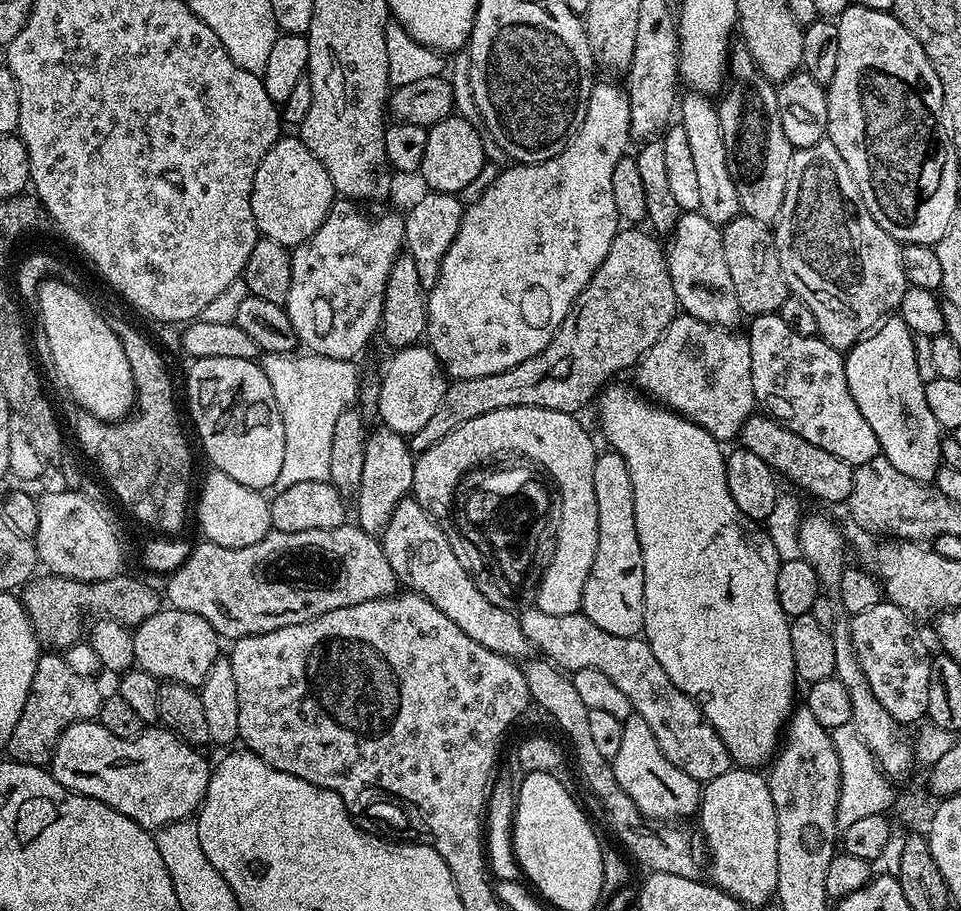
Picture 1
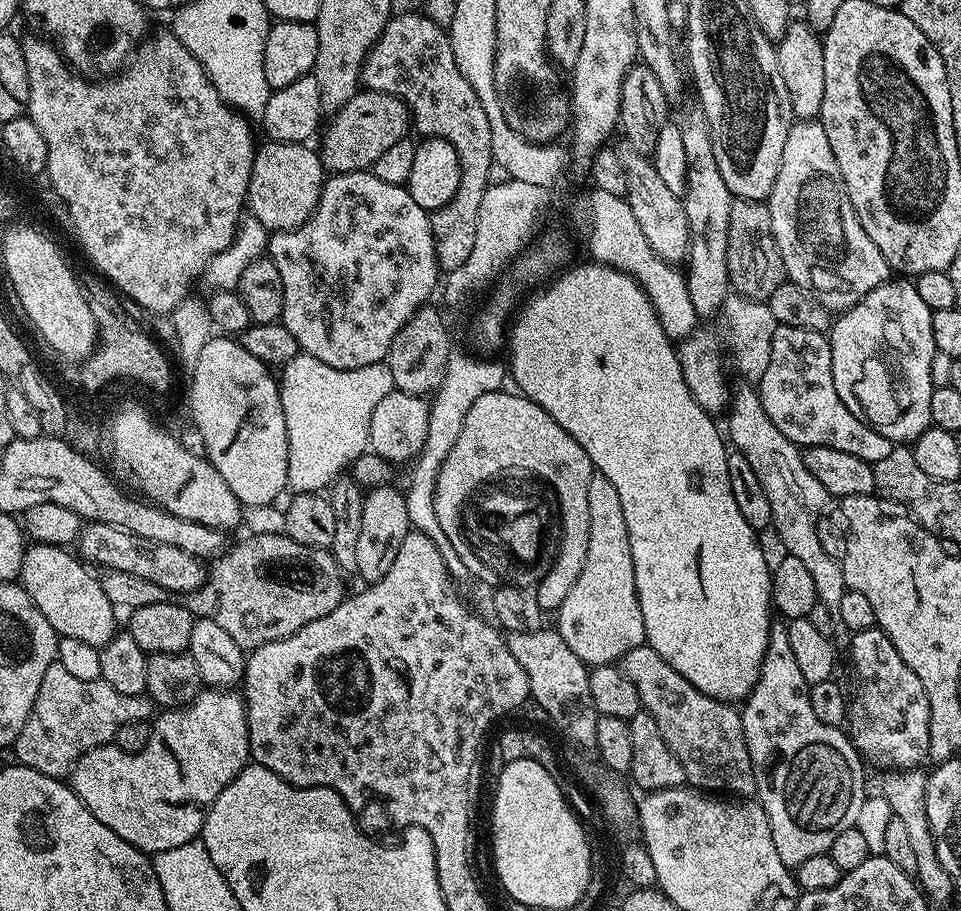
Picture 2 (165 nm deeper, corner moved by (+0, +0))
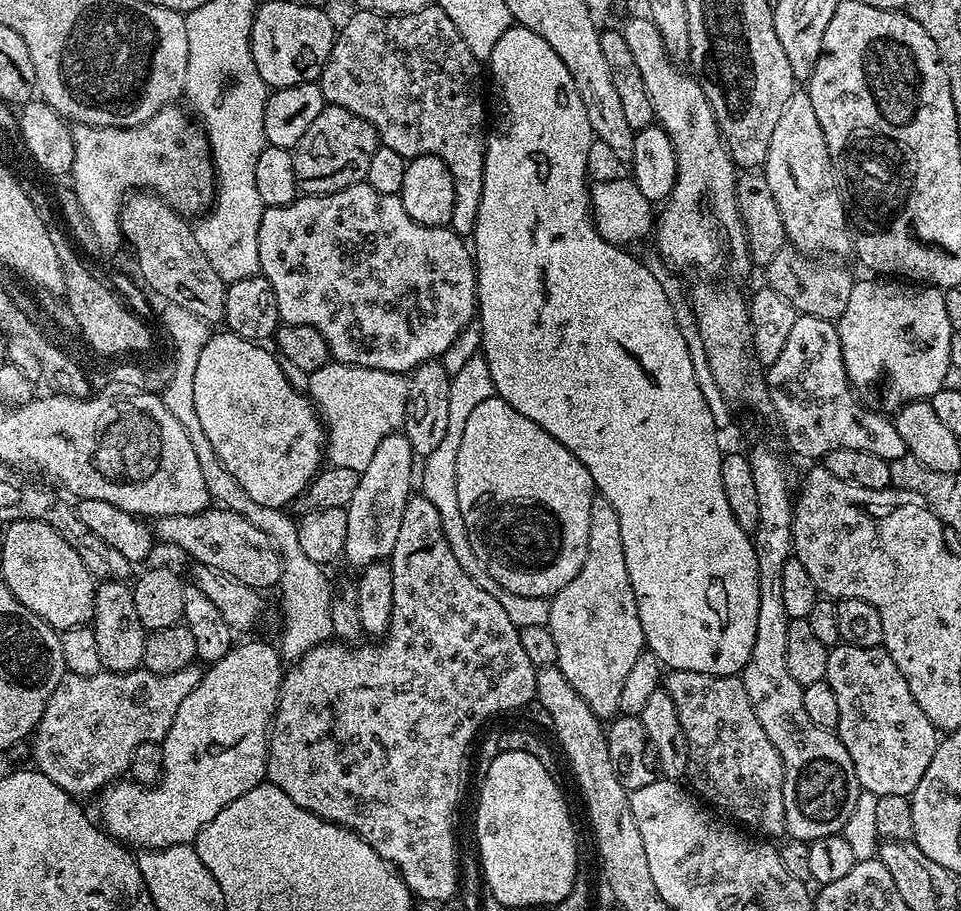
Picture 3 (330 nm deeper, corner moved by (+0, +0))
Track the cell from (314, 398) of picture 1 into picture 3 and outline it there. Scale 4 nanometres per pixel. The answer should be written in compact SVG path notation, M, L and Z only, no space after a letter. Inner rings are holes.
M329 362L318 370L307 373L307 395L310 397L325 429L326 460L333 468L346 466L346 470L362 473L370 466L370 458L374 458L374 450L378 450L378 442L391 432L397 431L404 423L406 402L408 401L408 381L399 372L386 370L370 370L349 364Z

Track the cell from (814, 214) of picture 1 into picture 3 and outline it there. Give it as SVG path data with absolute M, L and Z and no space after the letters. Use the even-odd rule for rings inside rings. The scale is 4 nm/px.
M807 91L793 92L790 102L786 102L786 110L782 110L778 126L774 126L762 171L770 182L774 202L778 202L782 210L787 243L791 247L805 254L844 252L847 248L849 251L850 216L846 211L846 200Z

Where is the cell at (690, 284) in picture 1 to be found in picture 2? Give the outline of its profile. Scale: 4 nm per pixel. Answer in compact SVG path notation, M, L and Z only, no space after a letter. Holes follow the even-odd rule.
M627 142L617 143L615 149L618 158L622 158L622 166L628 171L626 199L635 217L638 218L643 233L646 234L650 249L665 263L679 265L687 257L690 242L690 230L686 222L683 199L662 183L662 178L658 178L658 170L654 170L649 157L638 154L638 150L634 150Z

